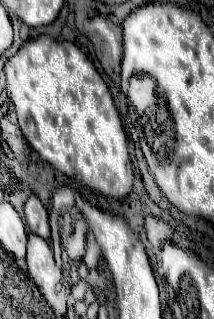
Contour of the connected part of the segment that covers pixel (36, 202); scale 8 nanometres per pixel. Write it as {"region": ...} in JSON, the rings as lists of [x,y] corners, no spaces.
{"region":[[[31,196],[25,202],[25,220],[27,220],[27,226],[31,228],[33,234],[49,240],[49,216],[47,216],[47,208],[41,204],[41,200],[37,196]]]}

